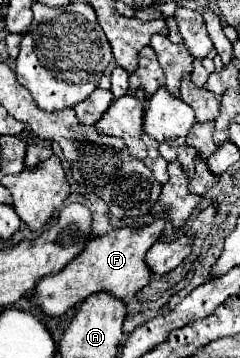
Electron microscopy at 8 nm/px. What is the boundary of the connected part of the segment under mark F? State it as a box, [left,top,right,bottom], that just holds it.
[33,218,165,316]

